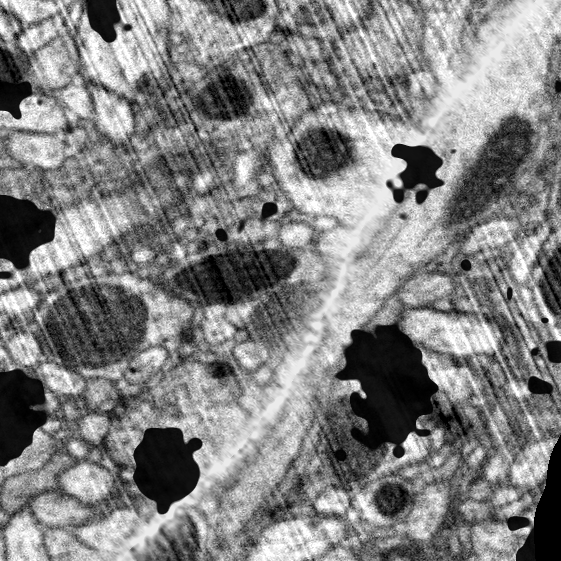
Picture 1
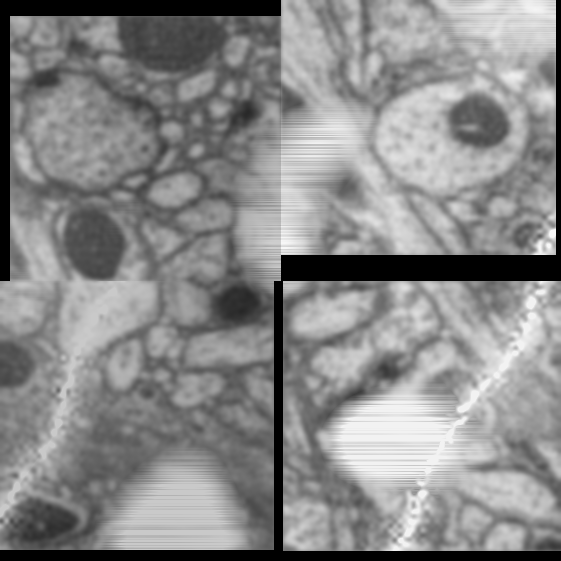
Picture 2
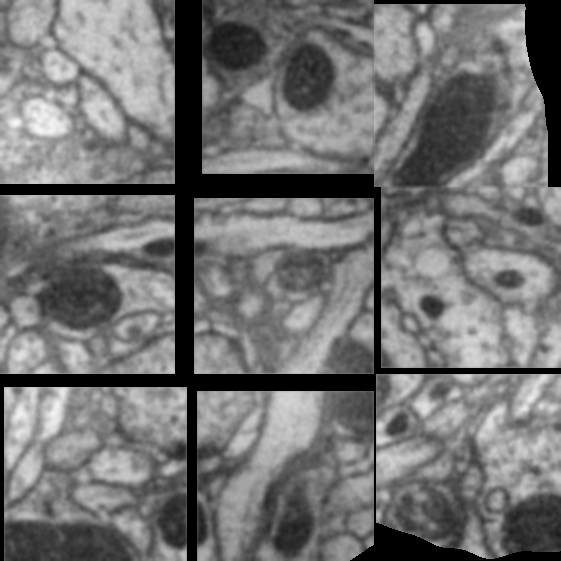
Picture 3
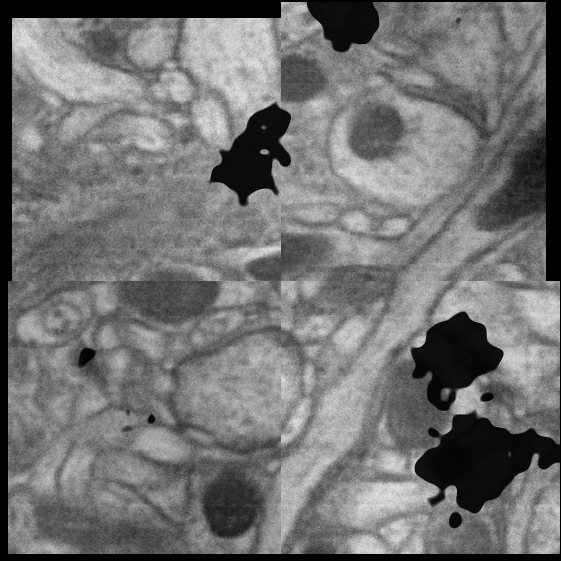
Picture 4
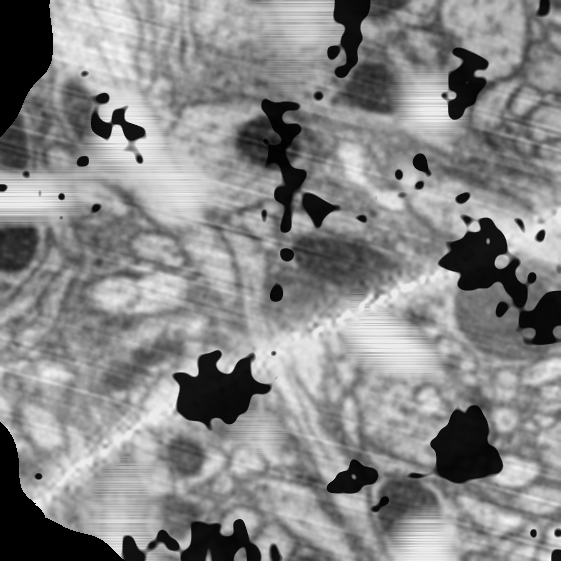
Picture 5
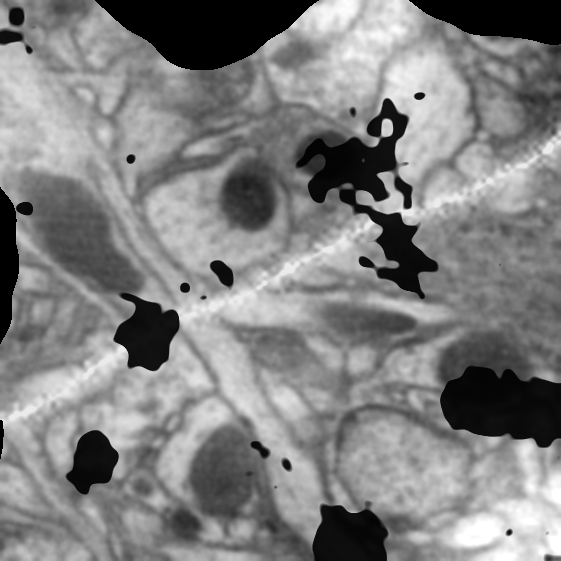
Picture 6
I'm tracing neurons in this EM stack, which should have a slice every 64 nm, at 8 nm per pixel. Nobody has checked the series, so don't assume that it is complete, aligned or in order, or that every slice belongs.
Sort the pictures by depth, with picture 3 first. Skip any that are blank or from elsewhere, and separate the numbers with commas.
3, 6, 4, 2, 1, 5

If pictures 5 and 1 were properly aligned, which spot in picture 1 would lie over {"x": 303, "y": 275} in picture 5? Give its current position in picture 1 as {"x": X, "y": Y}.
{"x": 286, "y": 287}

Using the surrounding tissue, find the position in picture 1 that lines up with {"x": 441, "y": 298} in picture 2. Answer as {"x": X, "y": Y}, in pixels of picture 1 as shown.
{"x": 355, "y": 321}

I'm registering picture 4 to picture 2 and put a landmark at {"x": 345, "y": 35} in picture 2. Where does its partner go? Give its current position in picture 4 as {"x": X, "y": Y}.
{"x": 518, "y": 58}

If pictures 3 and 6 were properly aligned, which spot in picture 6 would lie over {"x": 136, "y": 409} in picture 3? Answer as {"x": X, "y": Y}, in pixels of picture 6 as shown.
{"x": 447, "y": 477}

